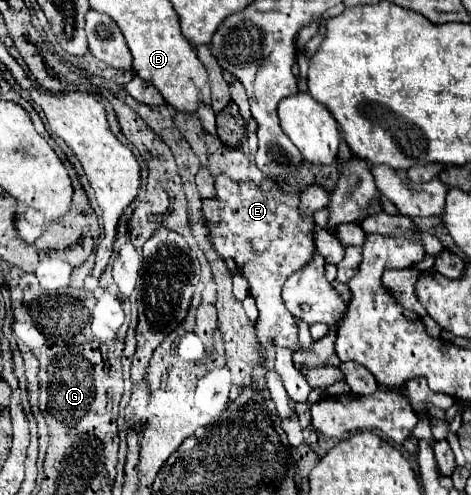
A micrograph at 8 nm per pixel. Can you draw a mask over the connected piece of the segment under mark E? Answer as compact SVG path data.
M229 177L215 179L217 195L213 199L203 201L201 215L203 227L209 231L209 241L213 249L231 257L241 275L249 281L249 289L253 299L257 301L259 319L257 319L257 337L263 347L287 347L299 351L297 337L297 321L287 311L281 299L281 287L285 279L303 269L315 251L315 221L313 217L303 217L299 213L299 195L289 195L275 181L263 179L261 183L253 181L231 181Z

